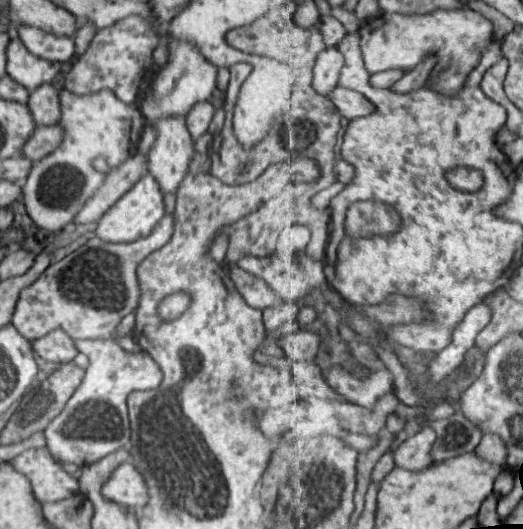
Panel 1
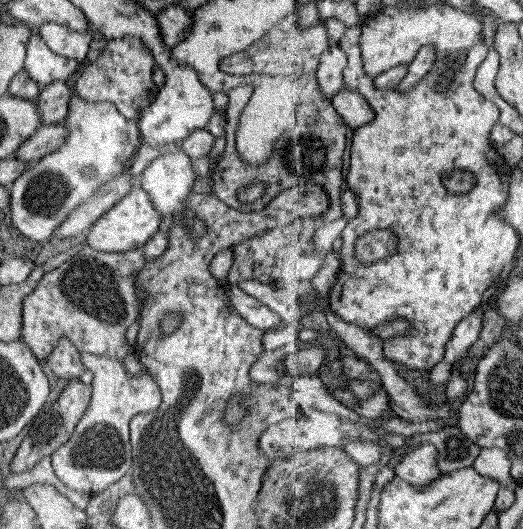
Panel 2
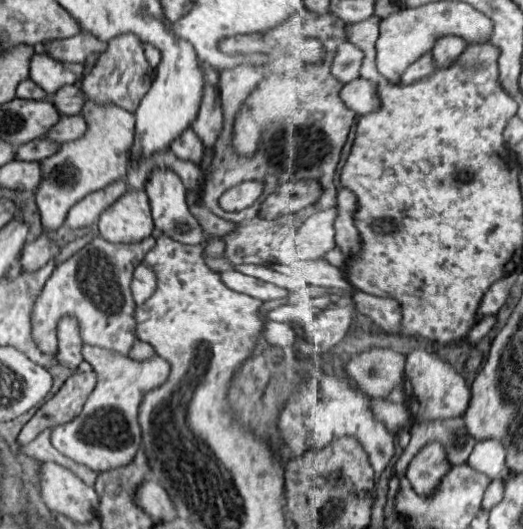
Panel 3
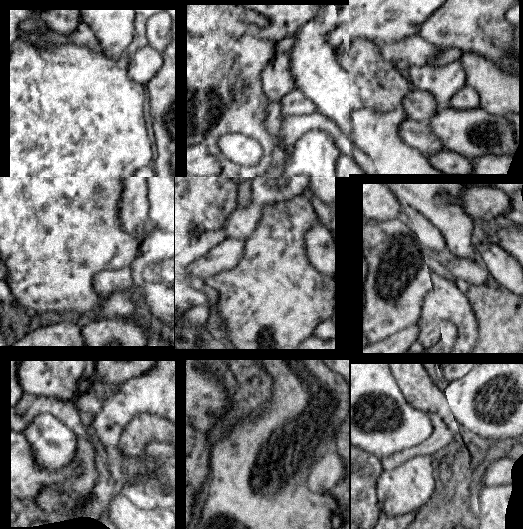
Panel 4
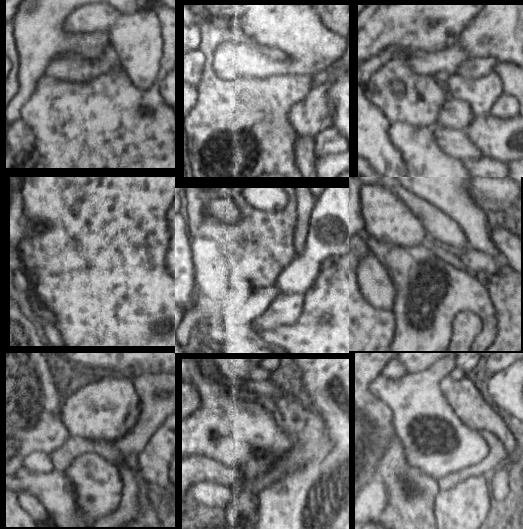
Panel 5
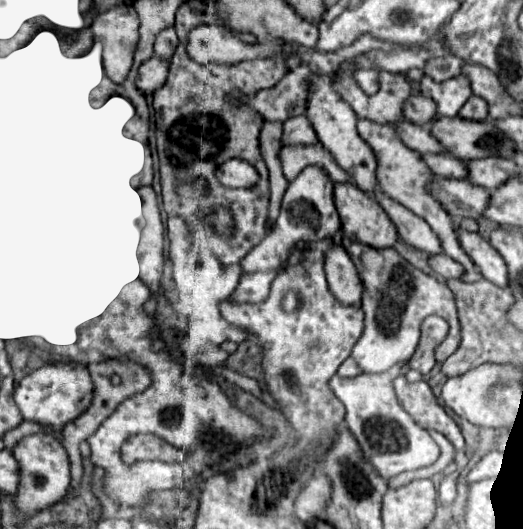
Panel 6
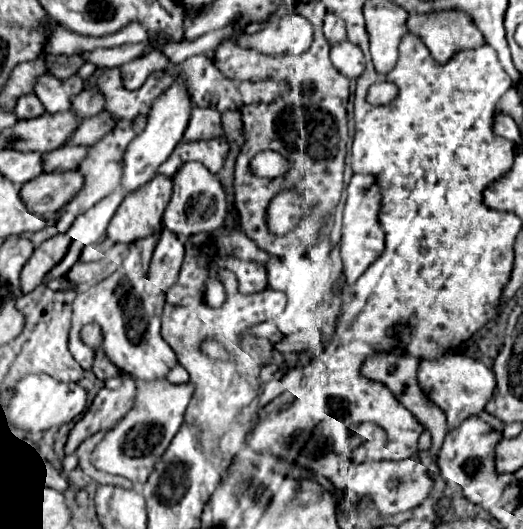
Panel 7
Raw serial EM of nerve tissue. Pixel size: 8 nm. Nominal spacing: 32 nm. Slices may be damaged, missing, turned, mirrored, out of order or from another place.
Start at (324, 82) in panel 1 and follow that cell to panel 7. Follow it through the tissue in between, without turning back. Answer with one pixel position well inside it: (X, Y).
(335, 27)

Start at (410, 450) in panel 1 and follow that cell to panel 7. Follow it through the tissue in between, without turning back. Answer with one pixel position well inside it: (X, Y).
(467, 459)

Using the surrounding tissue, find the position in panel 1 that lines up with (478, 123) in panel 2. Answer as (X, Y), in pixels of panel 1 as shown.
(485, 124)

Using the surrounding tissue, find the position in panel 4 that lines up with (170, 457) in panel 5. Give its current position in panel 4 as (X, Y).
(123, 421)

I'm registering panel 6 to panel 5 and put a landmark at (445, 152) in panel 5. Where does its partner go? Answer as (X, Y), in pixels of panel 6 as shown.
(412, 149)

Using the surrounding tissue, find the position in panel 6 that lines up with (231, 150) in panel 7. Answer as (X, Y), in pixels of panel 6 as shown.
(271, 159)

